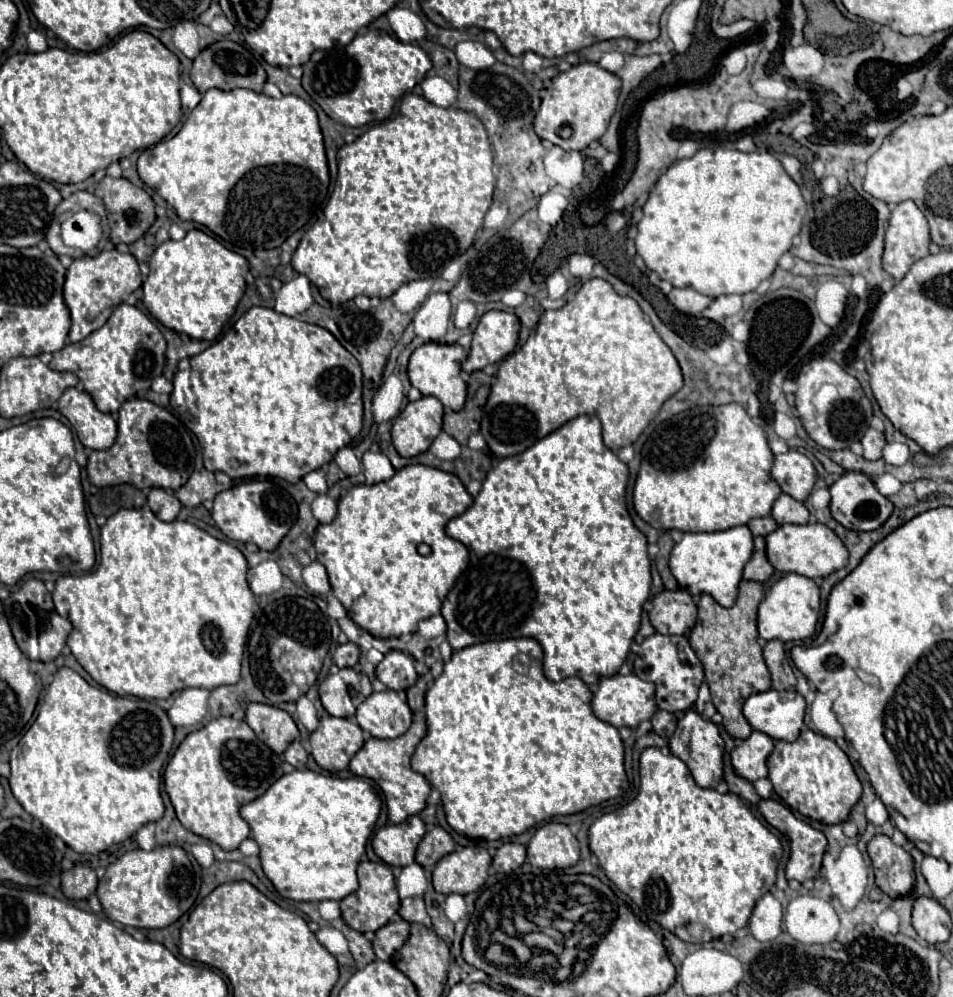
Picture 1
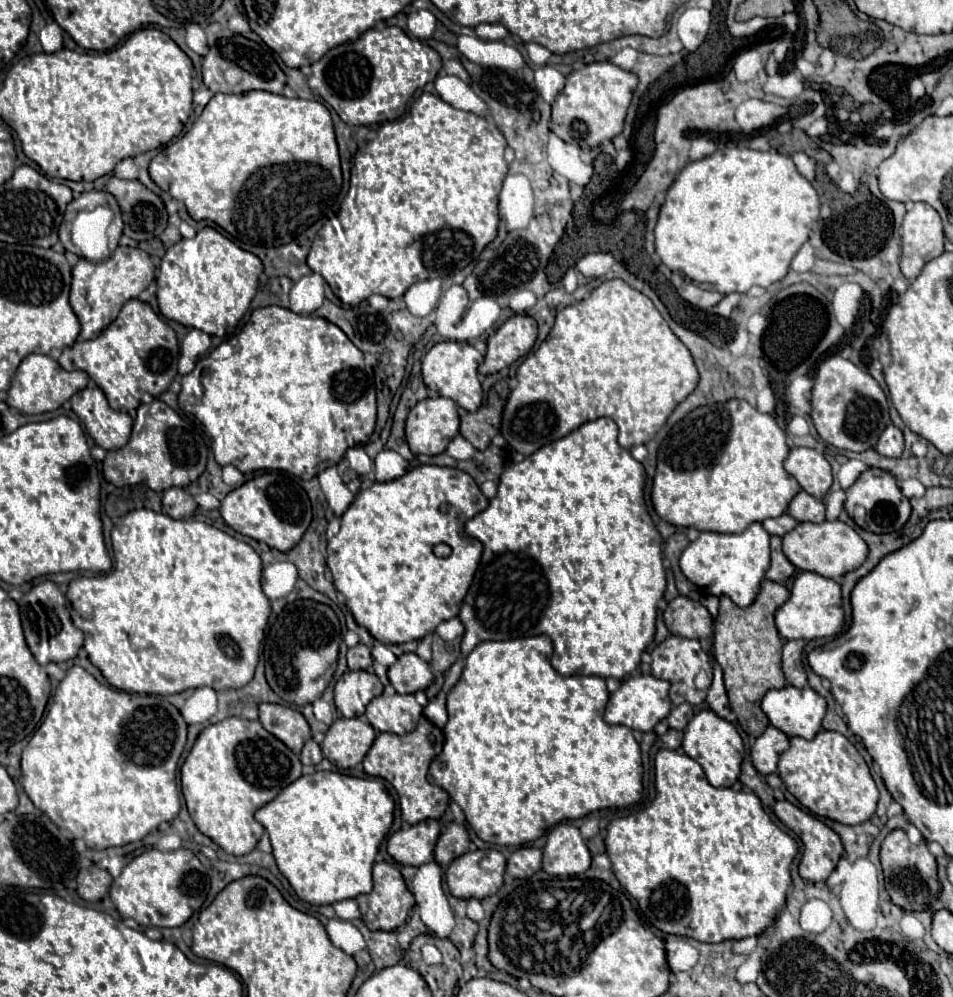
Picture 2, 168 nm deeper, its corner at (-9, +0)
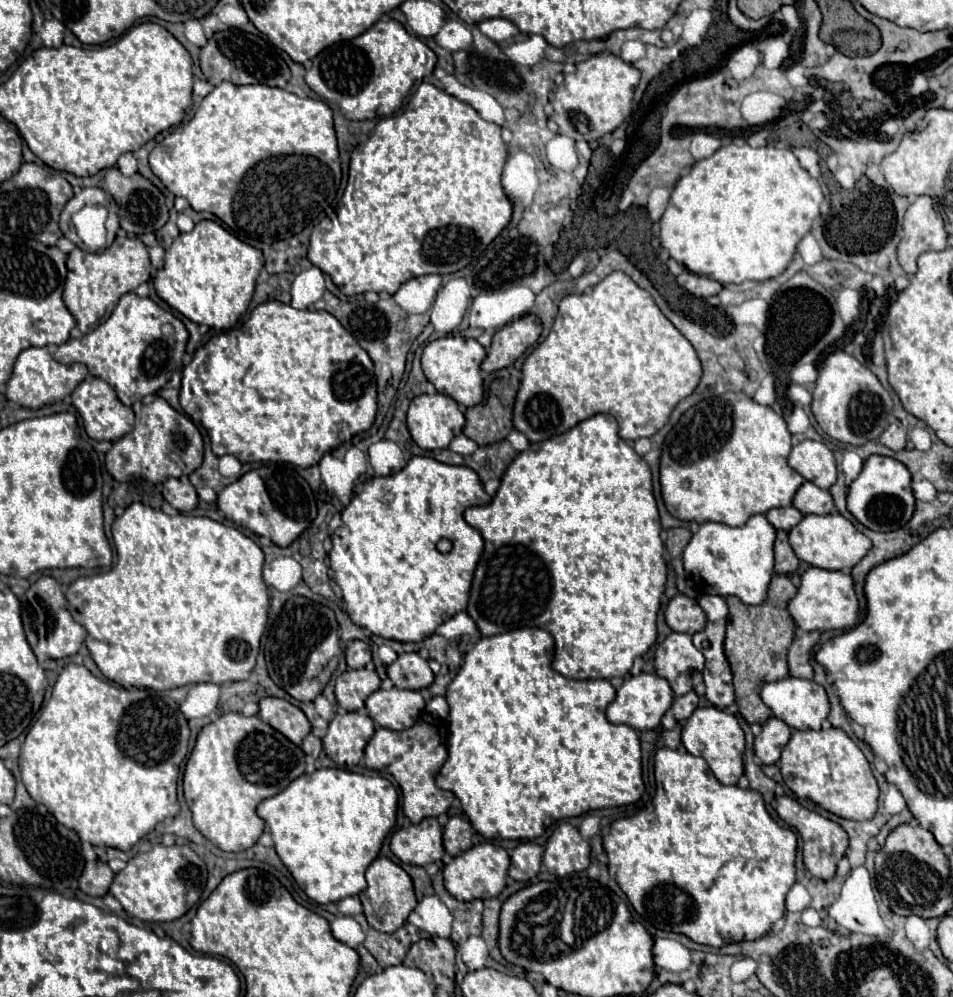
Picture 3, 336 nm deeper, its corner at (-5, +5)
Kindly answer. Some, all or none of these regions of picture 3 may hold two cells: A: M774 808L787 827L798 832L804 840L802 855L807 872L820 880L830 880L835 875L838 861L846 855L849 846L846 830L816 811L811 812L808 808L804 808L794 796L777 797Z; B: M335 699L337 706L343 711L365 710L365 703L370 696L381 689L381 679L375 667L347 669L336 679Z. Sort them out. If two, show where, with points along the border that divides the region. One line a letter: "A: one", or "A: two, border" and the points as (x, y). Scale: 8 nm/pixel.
A: one
B: one

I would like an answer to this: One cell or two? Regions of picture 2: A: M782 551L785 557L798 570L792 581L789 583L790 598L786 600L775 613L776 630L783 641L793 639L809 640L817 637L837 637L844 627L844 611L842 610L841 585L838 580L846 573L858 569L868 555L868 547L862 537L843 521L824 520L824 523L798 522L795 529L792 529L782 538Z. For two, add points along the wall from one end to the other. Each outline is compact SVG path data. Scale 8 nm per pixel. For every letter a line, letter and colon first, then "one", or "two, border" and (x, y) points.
A: two, border (798, 571), (809, 570), (837, 581)

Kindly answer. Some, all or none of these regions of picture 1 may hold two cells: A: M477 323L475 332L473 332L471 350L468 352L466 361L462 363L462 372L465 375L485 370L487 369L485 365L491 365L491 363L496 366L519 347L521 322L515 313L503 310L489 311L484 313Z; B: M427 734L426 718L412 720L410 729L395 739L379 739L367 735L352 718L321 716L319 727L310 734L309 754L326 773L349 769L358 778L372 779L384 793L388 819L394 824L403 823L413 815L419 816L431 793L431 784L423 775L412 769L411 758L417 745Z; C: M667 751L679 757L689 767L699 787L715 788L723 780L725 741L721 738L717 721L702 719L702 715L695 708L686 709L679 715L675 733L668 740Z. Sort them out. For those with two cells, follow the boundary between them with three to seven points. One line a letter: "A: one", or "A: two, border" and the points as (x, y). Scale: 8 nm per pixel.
A: one
B: two, border (367, 736), (364, 743), (350, 758), (348, 768)
C: one

